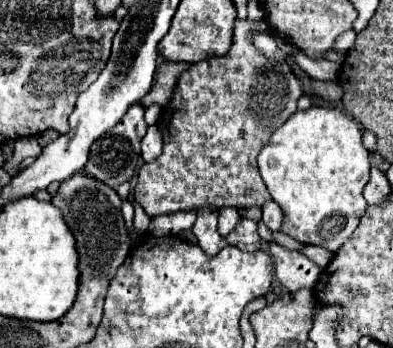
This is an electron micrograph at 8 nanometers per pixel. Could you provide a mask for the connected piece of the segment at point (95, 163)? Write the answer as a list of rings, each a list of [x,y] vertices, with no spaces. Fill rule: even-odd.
[[[135,104],[129,108],[129,112],[121,118],[121,122],[117,126],[113,126],[113,130],[105,132],[101,138],[97,138],[97,142],[91,146],[91,156],[89,156],[89,164],[85,166],[85,174],[105,182],[107,186],[115,188],[119,184],[123,184],[125,180],[131,180],[131,176],[137,172],[139,166],[139,158],[141,158],[141,140],[147,132],[147,124],[143,120],[145,108],[141,104]]]

